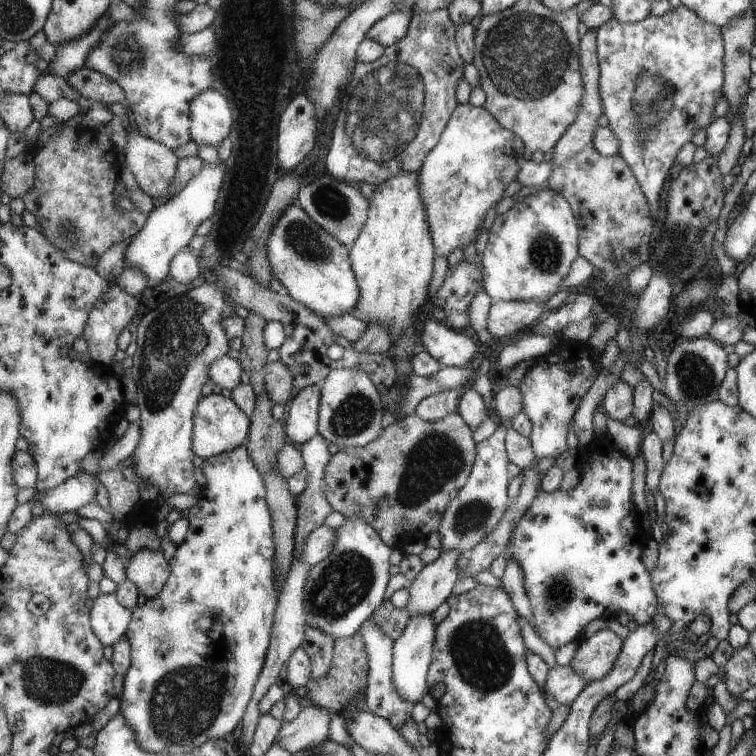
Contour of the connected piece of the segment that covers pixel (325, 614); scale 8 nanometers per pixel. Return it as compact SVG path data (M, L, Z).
M345 517L345 523L336 528L336 537L332 551L319 562L311 566L303 587L303 608L306 626L318 628L328 634L333 640L355 634L361 624L369 619L373 610L383 600L385 586L389 580L389 548L369 523L359 517Z

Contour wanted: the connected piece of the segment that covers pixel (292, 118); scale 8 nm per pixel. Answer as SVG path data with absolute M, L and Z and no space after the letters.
M301 93L295 96L281 114L277 128L277 167L289 173L317 144L313 103Z

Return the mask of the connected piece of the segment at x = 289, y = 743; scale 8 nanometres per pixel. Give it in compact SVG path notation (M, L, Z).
M317 705L303 707L289 722L283 722L276 734L274 744L289 754L320 744L327 740L330 713Z

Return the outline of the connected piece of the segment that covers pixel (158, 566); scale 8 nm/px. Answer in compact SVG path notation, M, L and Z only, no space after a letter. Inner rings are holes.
M147 547L139 549L125 563L126 578L135 583L137 590L150 599L160 592L171 572L167 560L159 552L151 552Z

